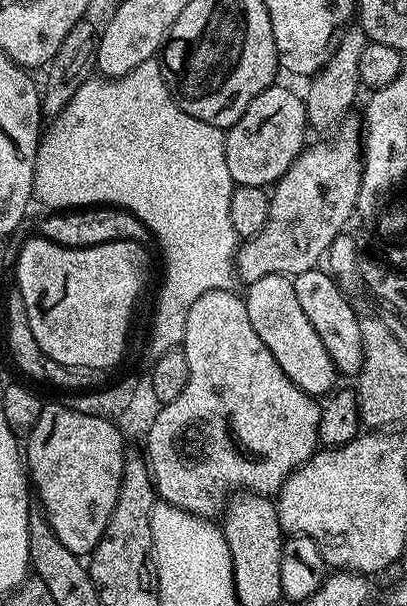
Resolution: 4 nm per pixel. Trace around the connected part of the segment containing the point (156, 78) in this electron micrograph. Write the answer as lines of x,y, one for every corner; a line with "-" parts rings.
154,60
132,68
132,72
128,72
119,78
103,78
101,76
87,78
86,83
68,100
68,104
58,113
57,118
45,127
38,143
38,155
36,156
36,168
34,169
34,198
37,201
40,200
44,205
50,206
46,208
54,212
99,204
130,210
150,229
153,241
155,243
158,241
158,246
162,249
162,258
166,261
166,279
162,282
162,291
158,294
158,303
154,306
154,327
150,330
151,355
157,356
169,350
177,350
182,346
186,321
188,320
188,308
192,308
192,304
196,304
196,300
200,300
200,296
204,296
204,292
228,290
235,285
235,253
239,248
240,239
238,233
232,228
232,220
230,219
235,184
228,172
228,160
224,157
225,143
226,135
223,127
204,124
204,120
196,120
196,116
188,116
188,112
179,108
176,100
170,94
170,85
162,78
161,65

